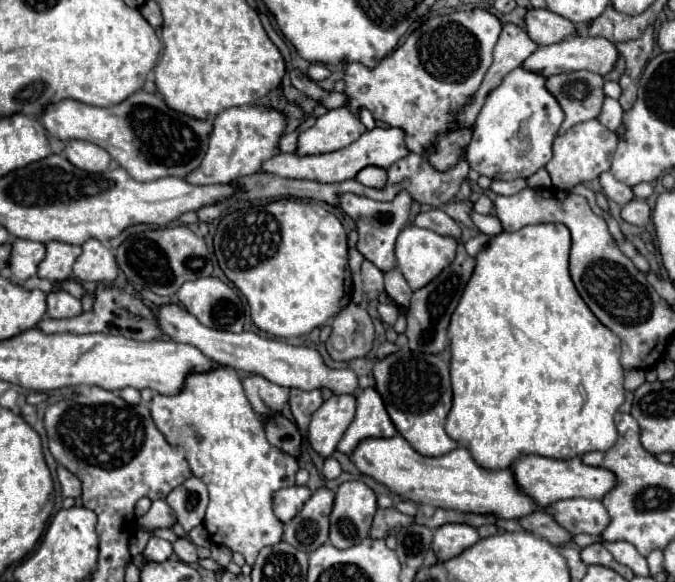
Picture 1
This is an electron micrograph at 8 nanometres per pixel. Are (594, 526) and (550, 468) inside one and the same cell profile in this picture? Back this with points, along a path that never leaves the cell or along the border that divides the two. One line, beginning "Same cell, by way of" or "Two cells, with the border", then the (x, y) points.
Two cells, with the border (546, 507), (551, 505), (551, 503), (556, 503), (557, 501), (562, 501), (563, 499), (585, 498), (602, 500)

